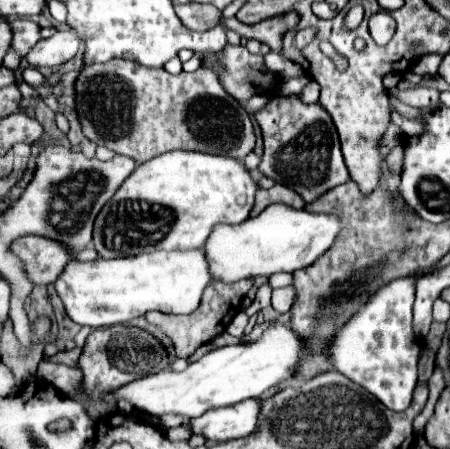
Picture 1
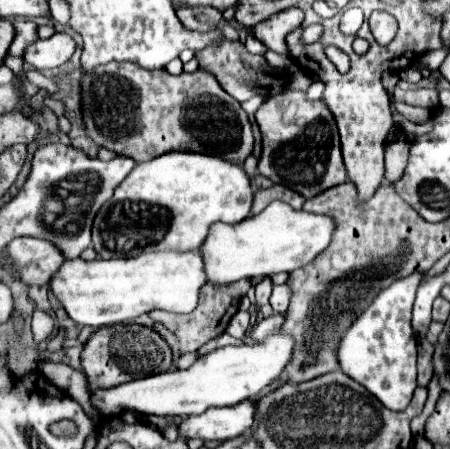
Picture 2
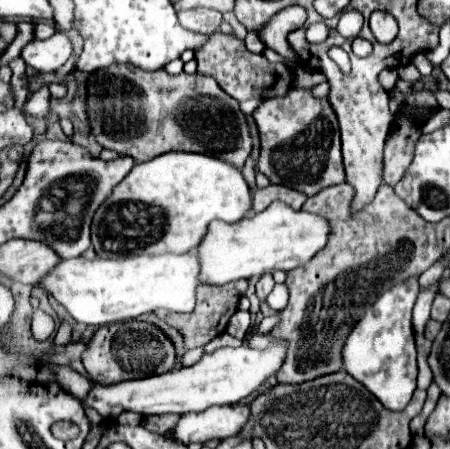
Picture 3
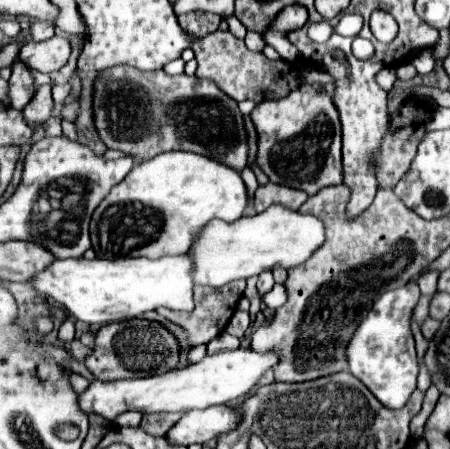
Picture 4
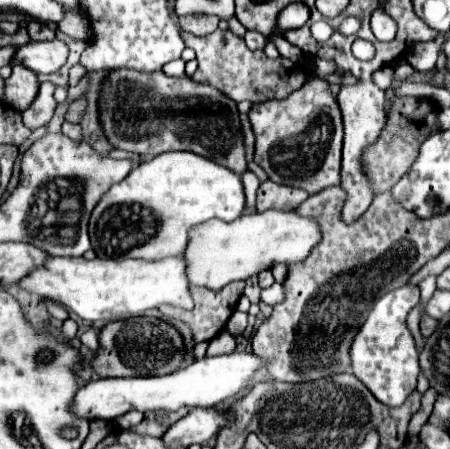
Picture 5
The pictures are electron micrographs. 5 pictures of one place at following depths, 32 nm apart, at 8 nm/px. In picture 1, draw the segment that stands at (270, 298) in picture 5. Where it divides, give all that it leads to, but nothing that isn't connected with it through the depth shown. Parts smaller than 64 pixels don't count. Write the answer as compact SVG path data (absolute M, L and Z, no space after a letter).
M280 288L272 292L272 308L280 314L288 312L296 300L296 290L294 288Z

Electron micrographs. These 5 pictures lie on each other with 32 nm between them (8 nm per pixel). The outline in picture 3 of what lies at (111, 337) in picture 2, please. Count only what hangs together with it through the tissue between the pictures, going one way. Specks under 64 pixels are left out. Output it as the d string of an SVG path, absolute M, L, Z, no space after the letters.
M132 320L98 328L82 354L82 364L92 384L112 384L152 374L164 374L174 368L176 354L172 342L154 324Z

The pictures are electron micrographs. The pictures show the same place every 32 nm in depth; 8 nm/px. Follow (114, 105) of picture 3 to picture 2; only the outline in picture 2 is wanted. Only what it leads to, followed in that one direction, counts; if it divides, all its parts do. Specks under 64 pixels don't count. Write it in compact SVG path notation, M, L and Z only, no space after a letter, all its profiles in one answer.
M110 62L82 72L80 80L80 104L86 134L98 144L116 154L128 156L136 162L152 160L172 150L216 154L228 160L244 162L254 148L252 126L242 110L240 102L234 100L208 70L196 70L192 74L172 76L166 70L146 70L132 62Z

